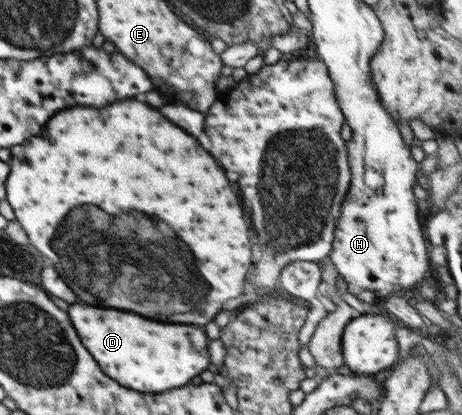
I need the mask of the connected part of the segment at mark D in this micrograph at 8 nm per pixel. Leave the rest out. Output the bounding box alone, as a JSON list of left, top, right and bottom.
[68,305,211,394]

